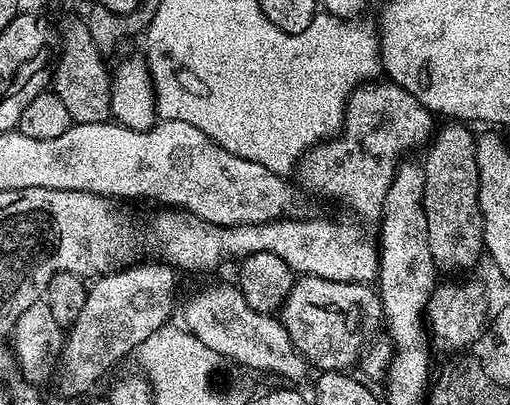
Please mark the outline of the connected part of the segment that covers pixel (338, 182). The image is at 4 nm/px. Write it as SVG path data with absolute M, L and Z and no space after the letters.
M367 82L355 88L346 99L346 117L342 119L340 131L329 140L323 140L322 143L309 148L296 165L299 185L302 183L308 191L315 192L318 196L326 195L330 200L339 200L344 207L354 211L354 216L358 220L374 222L381 221L384 198L388 186L392 184L394 171L403 163L405 156L402 155L413 148L421 149L436 131L435 117L415 96L408 94L408 90L393 82L378 83Z

